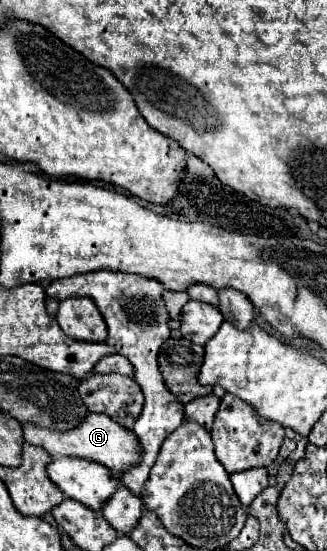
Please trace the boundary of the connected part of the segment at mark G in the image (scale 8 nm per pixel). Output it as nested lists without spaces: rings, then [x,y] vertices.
[[[89,414],[77,426],[77,430],[69,430],[69,432],[53,432],[47,428],[37,428],[37,426],[27,424],[27,426],[23,426],[23,434],[25,434],[25,442],[45,448],[51,456],[85,458],[85,460],[103,464],[117,474],[123,474],[141,462],[141,444],[137,440],[135,432],[119,426],[115,420],[111,420],[105,414]]]

